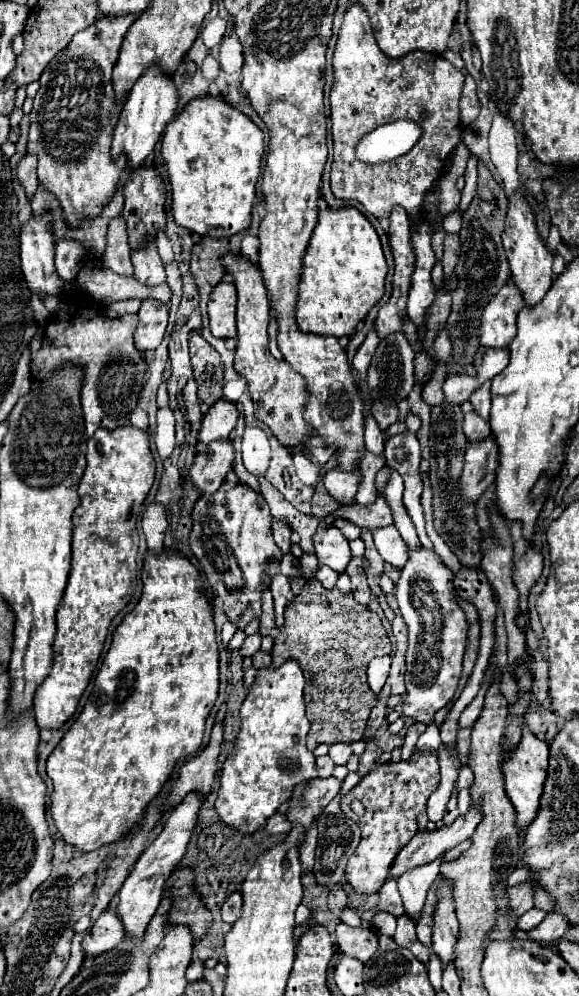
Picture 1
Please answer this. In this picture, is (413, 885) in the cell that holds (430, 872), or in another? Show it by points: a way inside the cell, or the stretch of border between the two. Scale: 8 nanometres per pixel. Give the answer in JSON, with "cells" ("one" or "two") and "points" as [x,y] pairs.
{"cells":"one","points":[[421,878]]}

